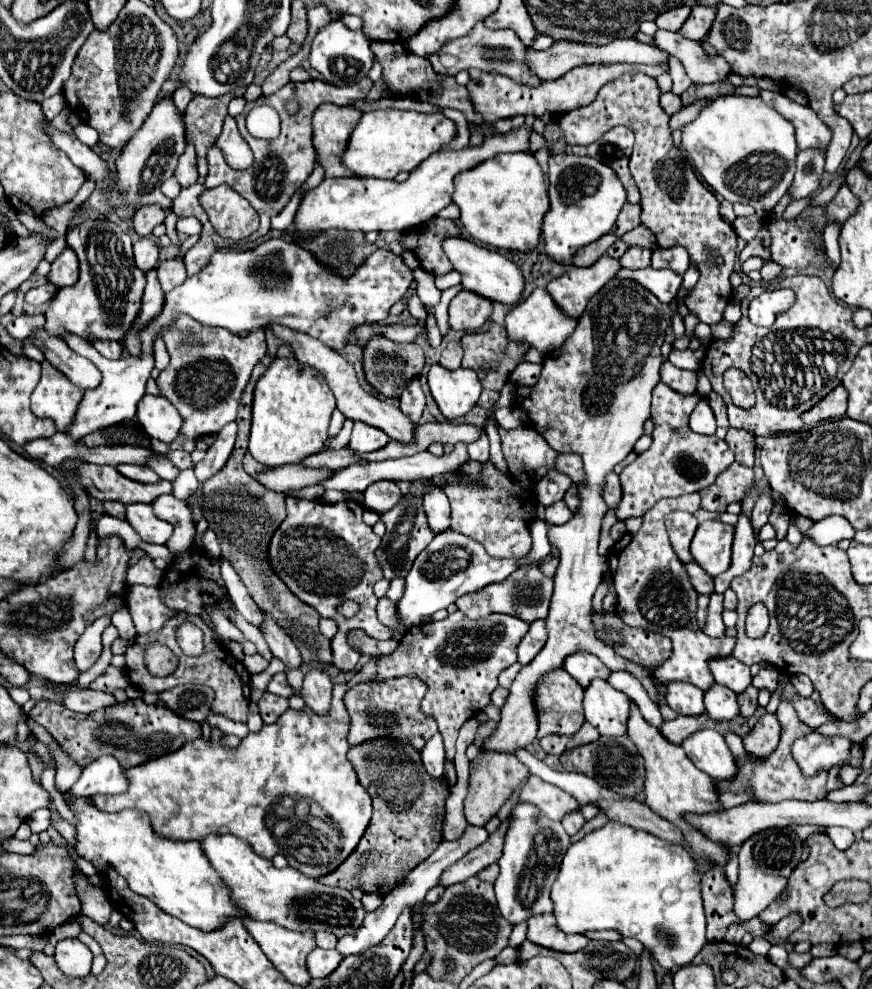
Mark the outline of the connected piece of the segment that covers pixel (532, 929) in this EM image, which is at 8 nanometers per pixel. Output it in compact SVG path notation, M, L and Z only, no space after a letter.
M554 914L532 916L528 920L528 940L558 952L578 952L588 946L588 938L582 934L564 934L556 924Z

